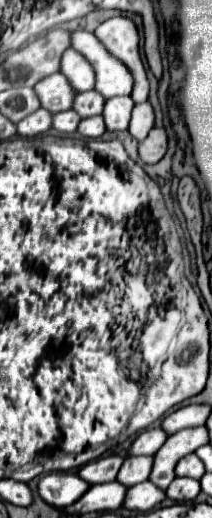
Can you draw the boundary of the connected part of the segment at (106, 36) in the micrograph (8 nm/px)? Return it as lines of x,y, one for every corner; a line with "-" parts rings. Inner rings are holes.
116,16
102,22
94,30
94,34
106,46
106,50
114,54
114,58
118,58
122,64
126,64
130,74
134,74
134,90
130,94
134,102
146,102
148,80
138,54
138,30
134,22
128,18

